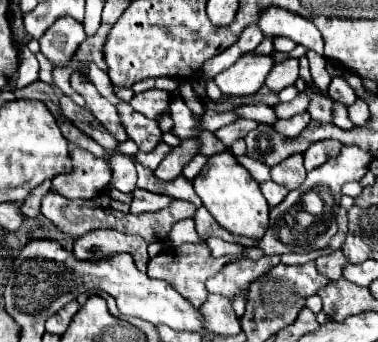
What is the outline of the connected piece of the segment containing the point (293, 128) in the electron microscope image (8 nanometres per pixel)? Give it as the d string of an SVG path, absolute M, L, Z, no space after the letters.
M302 114L302 116L294 116L290 120L278 120L274 124L274 128L280 132L280 134L286 134L286 138L296 138L310 122L310 114Z

